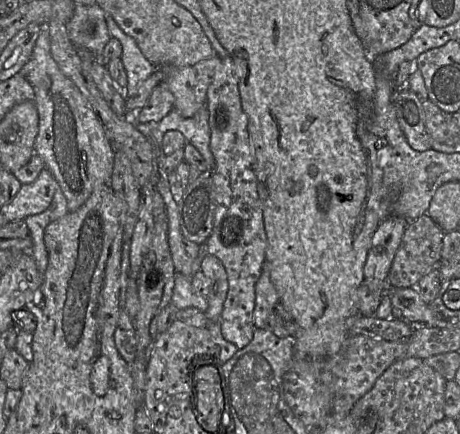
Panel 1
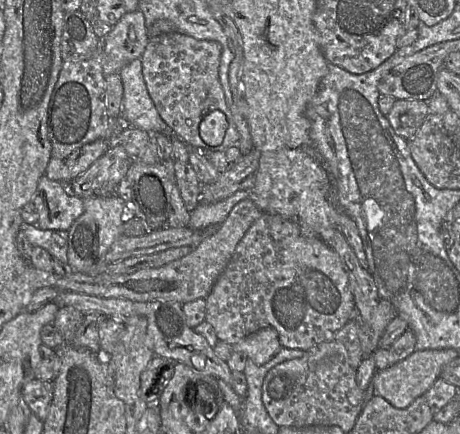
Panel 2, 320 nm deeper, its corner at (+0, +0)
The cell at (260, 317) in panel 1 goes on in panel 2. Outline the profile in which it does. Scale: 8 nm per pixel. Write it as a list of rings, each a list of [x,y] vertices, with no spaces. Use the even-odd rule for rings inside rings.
[[[263,213],[237,245],[226,269],[206,297],[205,321],[214,328],[217,338],[229,345],[262,328],[272,327],[278,332],[282,347],[307,351],[332,338],[349,321],[354,310],[348,276],[338,255],[318,235],[303,233],[295,221]]]

